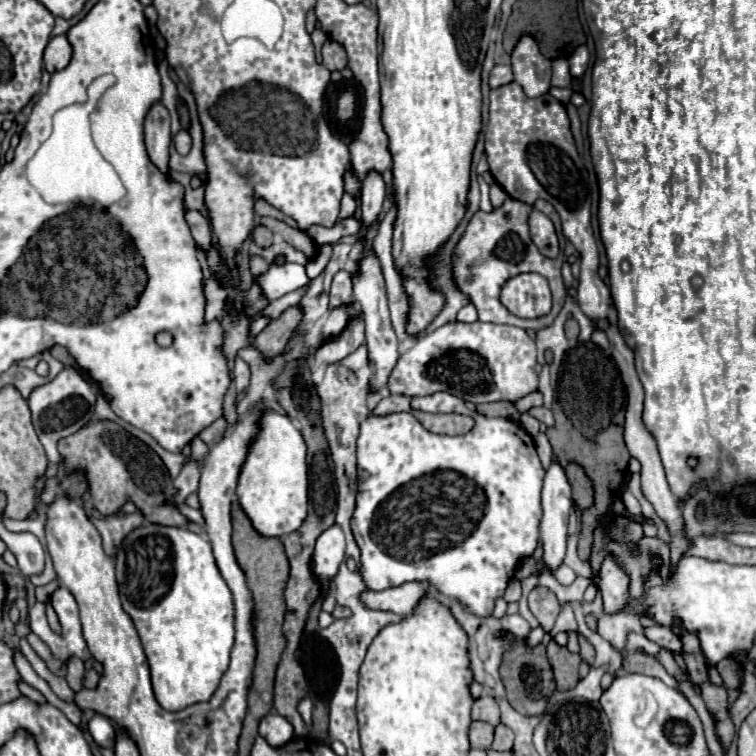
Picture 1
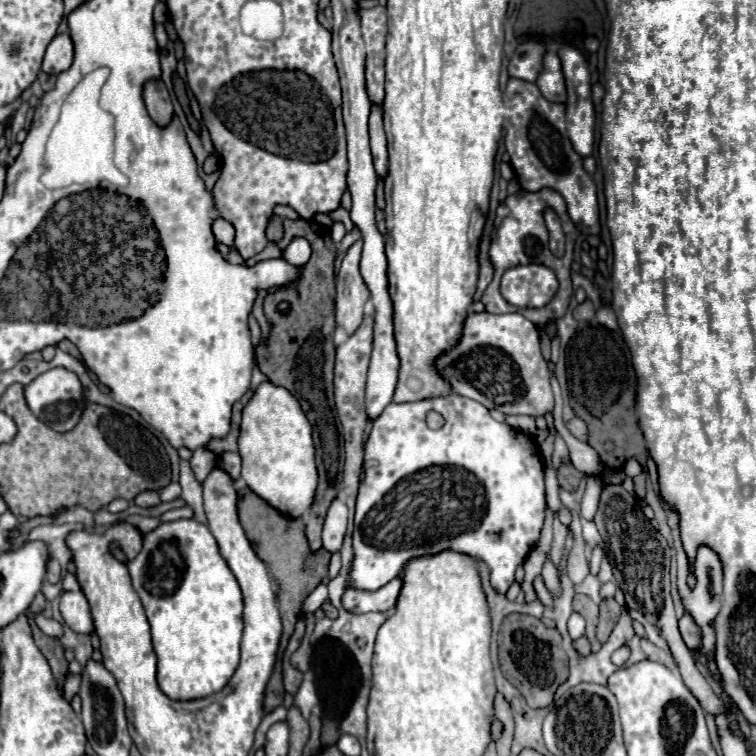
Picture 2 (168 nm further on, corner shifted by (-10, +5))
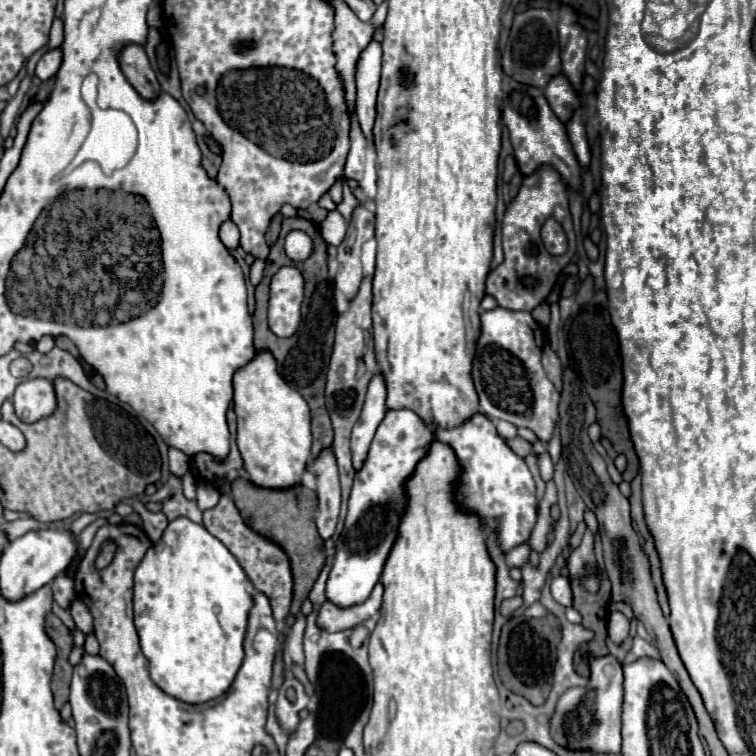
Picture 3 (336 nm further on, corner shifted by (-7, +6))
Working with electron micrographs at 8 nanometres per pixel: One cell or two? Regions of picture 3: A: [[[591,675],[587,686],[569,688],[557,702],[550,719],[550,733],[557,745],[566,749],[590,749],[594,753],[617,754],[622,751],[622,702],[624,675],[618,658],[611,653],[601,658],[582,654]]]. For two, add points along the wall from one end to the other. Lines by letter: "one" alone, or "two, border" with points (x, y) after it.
A: one

